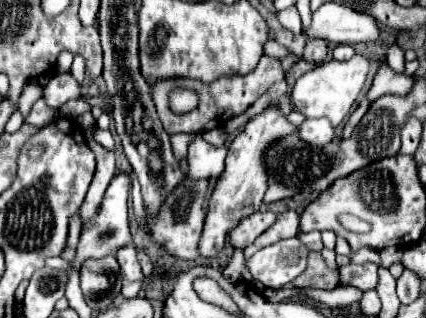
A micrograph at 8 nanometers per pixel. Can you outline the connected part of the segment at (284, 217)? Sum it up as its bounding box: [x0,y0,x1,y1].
[245,210,299,258]

